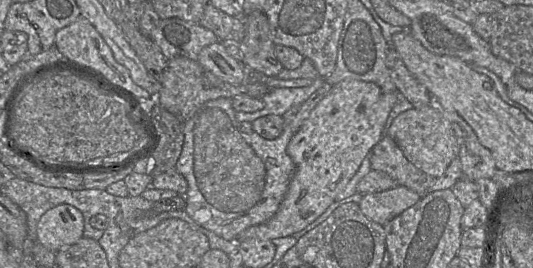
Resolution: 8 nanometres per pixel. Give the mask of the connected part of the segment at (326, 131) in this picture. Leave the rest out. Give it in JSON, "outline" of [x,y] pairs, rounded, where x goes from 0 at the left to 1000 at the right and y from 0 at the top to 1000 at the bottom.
{"outline":[[[645,299],[623,321],[619,343],[583,414],[540,534],[538,575],[555,631],[522,787],[501,828],[454,862],[445,881],[445,910],[467,892],[510,899],[516,888],[548,881],[606,799],[630,750],[632,728],[668,649],[698,552],[715,522],[732,414],[752,362],[758,358],[749,340],[722,343],[704,310],[675,299]]]}

